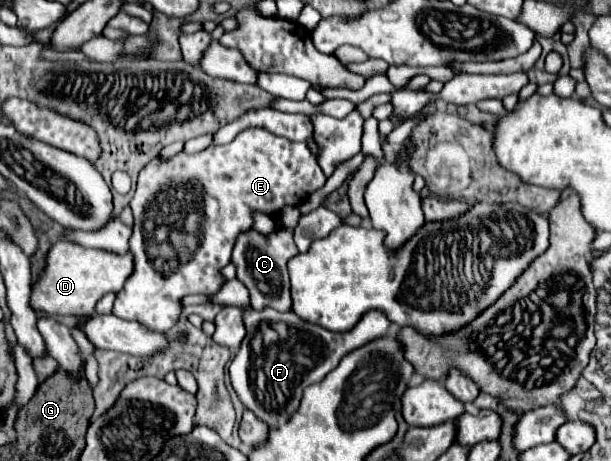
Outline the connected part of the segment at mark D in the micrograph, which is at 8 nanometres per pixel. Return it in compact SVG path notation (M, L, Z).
M58 241L52 245L48 259L46 259L46 269L40 275L40 281L32 287L32 301L34 309L38 313L46 315L92 315L96 303L106 295L106 293L116 293L122 289L124 281L132 275L134 271L134 257L132 253L112 253L112 251L102 251L102 249L88 249L78 243L66 243Z

